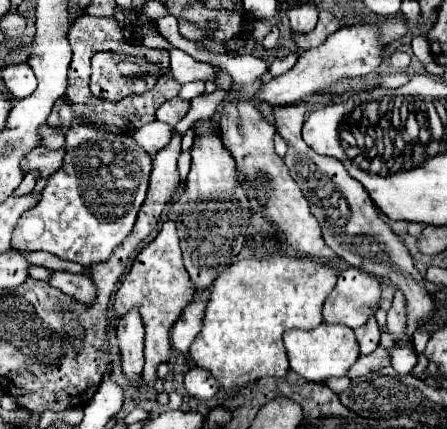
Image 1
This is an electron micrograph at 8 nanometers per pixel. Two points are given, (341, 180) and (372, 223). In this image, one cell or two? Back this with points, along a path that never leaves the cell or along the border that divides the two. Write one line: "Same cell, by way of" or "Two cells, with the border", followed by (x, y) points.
Same cell, by way of (364, 222)

